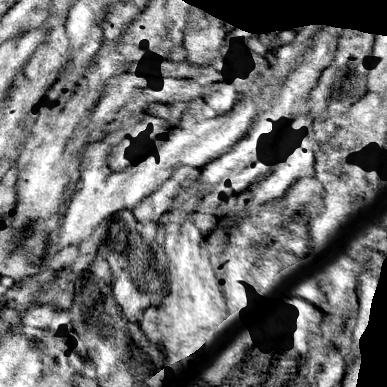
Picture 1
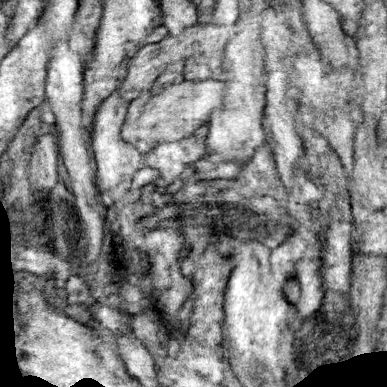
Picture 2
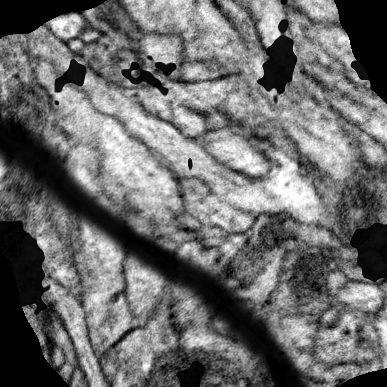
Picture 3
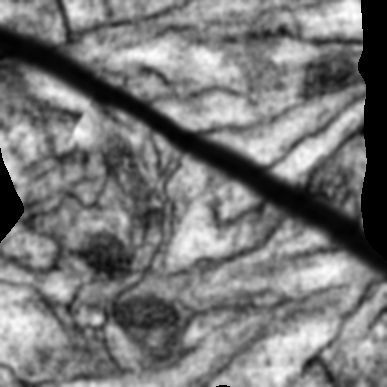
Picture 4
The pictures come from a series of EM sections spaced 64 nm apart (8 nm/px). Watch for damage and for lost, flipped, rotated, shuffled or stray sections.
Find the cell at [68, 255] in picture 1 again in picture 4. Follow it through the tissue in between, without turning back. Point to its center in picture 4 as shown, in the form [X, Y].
[140, 263]

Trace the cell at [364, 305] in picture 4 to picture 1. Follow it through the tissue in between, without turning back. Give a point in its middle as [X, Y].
[28, 16]

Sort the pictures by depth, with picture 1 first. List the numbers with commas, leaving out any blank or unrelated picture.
1, 3, 4, 2

